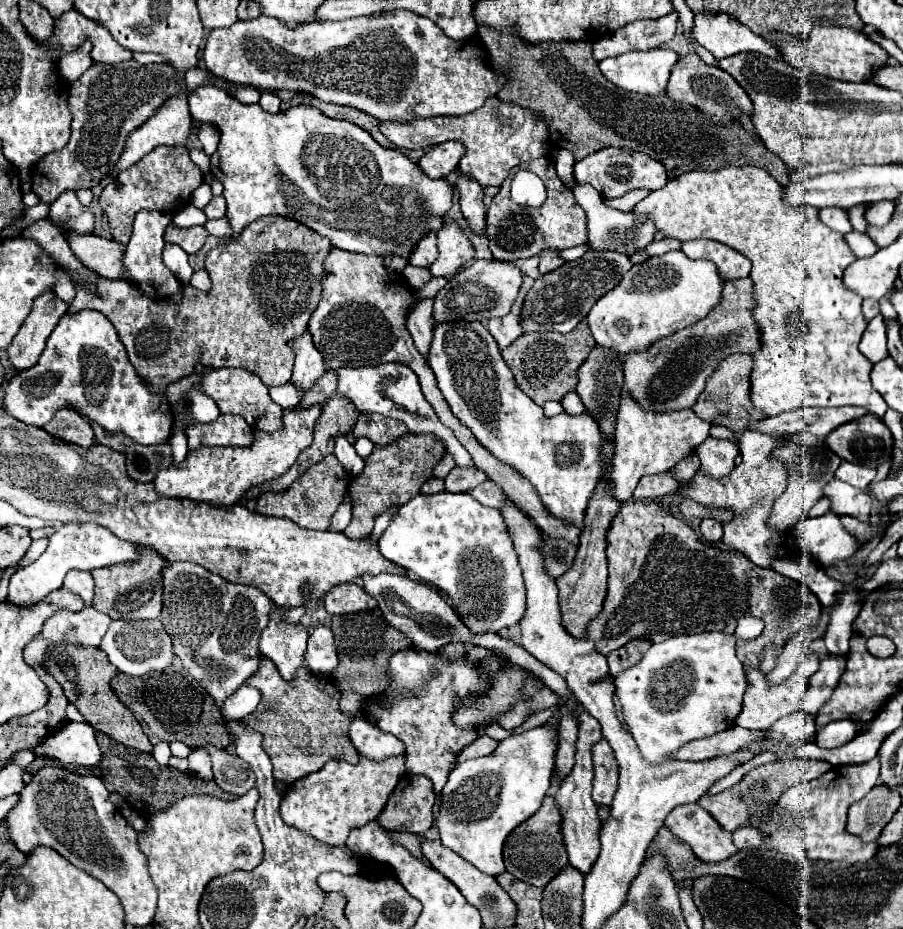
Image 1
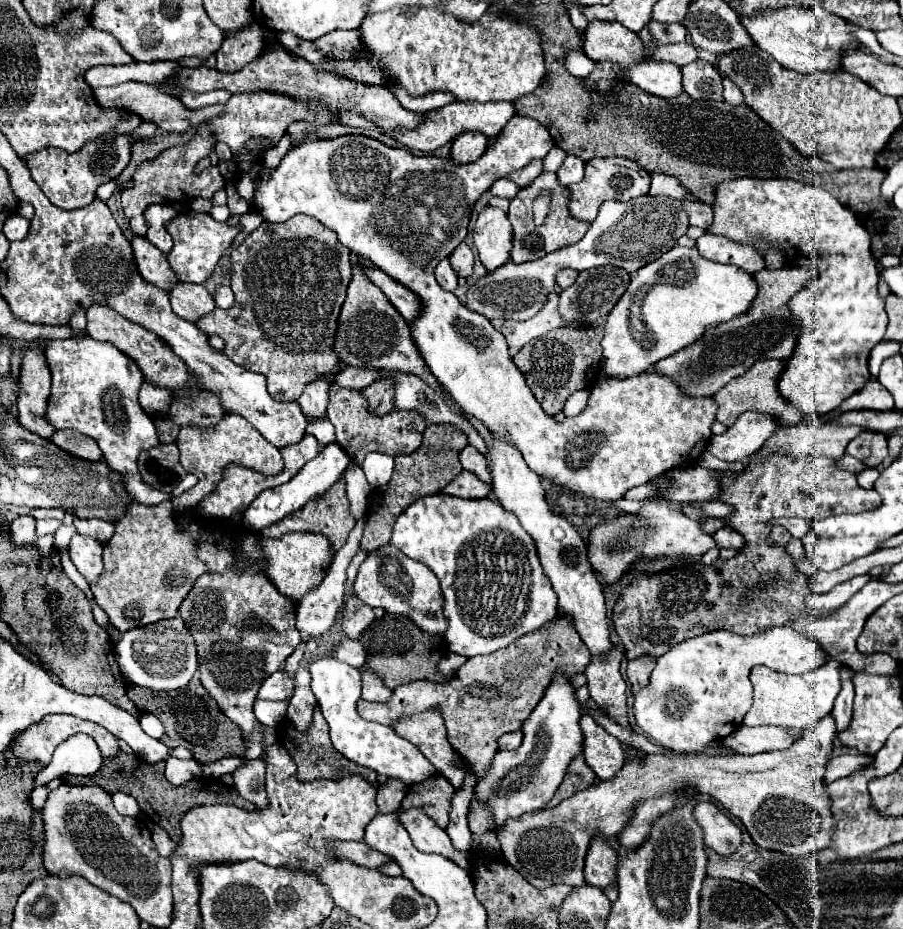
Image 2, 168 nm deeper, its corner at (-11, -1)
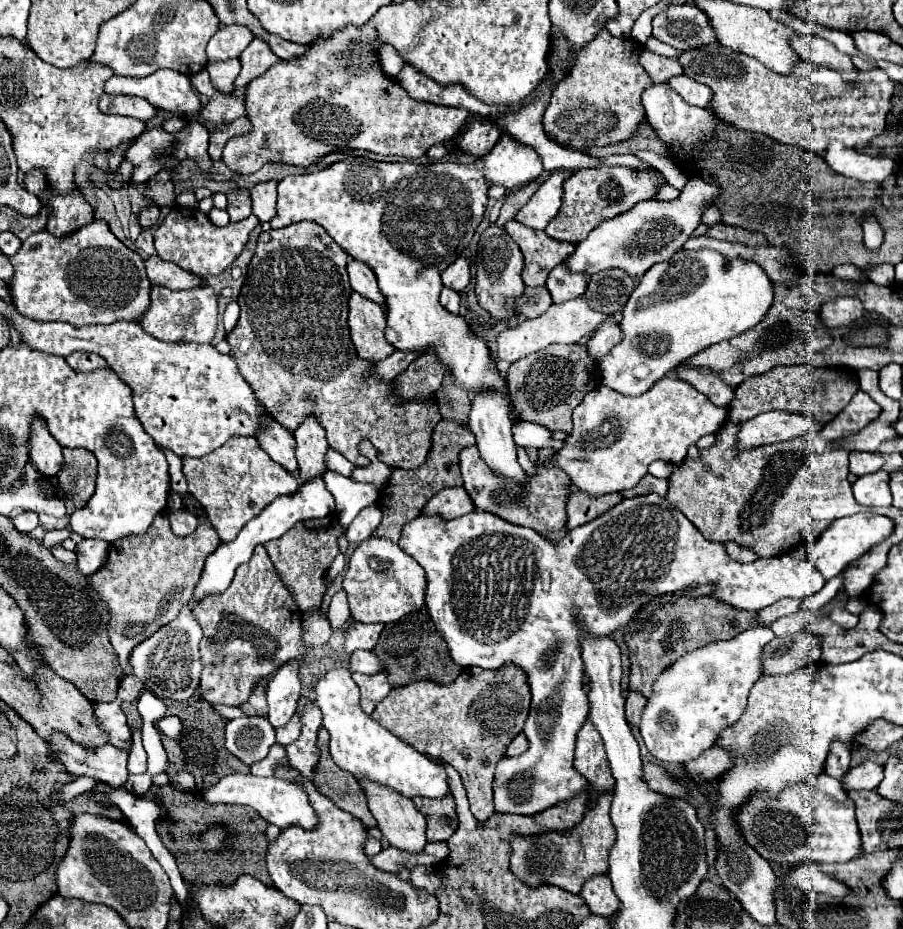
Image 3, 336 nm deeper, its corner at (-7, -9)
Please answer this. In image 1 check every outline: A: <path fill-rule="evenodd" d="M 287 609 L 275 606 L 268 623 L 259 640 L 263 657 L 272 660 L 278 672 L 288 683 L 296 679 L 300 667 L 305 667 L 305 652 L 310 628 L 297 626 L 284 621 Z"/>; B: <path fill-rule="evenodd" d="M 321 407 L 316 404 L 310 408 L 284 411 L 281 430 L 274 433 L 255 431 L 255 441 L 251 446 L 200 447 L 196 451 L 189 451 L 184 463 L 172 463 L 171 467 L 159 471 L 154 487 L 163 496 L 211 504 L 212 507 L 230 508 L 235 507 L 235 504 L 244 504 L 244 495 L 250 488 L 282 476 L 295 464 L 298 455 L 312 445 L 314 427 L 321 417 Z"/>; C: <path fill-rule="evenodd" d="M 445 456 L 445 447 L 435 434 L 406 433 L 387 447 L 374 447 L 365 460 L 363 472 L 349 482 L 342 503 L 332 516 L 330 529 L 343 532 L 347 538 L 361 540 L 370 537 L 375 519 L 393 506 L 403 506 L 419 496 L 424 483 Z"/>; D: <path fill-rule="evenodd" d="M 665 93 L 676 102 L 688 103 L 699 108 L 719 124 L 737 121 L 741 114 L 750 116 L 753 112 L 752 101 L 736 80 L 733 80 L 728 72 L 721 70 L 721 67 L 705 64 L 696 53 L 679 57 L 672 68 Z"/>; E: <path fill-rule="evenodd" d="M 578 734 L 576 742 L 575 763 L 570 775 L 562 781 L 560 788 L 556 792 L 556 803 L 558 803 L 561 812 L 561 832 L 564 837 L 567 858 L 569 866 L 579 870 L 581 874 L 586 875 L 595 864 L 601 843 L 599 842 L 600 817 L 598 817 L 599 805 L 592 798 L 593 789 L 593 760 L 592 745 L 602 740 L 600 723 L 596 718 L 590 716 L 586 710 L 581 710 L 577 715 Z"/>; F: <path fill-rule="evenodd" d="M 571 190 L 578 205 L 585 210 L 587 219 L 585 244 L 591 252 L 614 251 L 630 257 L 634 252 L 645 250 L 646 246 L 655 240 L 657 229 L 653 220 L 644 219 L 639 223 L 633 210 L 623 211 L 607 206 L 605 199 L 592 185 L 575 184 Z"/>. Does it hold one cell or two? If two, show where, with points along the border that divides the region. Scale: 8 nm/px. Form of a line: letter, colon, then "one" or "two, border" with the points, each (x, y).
A: one
B: one
C: two, border (346, 489), (349, 491), (352, 504), (352, 516), (343, 531)
D: one
E: one
F: one

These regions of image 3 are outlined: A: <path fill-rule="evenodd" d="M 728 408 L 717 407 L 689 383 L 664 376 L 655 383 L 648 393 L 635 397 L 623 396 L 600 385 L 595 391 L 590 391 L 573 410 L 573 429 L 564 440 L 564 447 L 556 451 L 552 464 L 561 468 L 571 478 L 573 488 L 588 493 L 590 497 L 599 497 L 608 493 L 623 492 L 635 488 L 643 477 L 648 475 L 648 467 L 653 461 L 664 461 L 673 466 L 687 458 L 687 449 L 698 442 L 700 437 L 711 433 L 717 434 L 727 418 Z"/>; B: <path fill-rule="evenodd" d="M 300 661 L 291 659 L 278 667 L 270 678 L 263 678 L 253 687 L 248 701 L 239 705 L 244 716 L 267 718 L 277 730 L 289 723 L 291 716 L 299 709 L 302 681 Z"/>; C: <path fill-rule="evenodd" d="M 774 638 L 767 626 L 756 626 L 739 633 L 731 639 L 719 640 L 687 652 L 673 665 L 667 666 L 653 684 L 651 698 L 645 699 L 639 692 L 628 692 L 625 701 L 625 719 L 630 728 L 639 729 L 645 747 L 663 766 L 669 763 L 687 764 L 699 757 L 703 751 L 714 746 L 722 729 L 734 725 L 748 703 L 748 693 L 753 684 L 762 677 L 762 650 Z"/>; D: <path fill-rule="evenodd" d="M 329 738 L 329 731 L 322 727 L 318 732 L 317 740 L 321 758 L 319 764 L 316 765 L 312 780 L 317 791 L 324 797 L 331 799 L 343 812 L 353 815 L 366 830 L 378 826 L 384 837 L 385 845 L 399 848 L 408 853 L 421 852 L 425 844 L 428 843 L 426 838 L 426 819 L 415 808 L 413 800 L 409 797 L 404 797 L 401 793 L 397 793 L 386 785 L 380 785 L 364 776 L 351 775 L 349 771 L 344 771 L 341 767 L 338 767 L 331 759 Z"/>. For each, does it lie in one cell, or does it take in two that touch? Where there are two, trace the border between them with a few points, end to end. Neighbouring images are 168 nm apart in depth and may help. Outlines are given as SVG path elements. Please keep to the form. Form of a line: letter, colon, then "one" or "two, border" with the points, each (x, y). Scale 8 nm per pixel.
A: one
B: two, border (270, 678), (265, 687), (266, 717)
C: two, border (648, 699), (639, 717), (640, 729)
D: two, border (354, 775), (366, 799), (367, 808), (376, 820), (377, 825)

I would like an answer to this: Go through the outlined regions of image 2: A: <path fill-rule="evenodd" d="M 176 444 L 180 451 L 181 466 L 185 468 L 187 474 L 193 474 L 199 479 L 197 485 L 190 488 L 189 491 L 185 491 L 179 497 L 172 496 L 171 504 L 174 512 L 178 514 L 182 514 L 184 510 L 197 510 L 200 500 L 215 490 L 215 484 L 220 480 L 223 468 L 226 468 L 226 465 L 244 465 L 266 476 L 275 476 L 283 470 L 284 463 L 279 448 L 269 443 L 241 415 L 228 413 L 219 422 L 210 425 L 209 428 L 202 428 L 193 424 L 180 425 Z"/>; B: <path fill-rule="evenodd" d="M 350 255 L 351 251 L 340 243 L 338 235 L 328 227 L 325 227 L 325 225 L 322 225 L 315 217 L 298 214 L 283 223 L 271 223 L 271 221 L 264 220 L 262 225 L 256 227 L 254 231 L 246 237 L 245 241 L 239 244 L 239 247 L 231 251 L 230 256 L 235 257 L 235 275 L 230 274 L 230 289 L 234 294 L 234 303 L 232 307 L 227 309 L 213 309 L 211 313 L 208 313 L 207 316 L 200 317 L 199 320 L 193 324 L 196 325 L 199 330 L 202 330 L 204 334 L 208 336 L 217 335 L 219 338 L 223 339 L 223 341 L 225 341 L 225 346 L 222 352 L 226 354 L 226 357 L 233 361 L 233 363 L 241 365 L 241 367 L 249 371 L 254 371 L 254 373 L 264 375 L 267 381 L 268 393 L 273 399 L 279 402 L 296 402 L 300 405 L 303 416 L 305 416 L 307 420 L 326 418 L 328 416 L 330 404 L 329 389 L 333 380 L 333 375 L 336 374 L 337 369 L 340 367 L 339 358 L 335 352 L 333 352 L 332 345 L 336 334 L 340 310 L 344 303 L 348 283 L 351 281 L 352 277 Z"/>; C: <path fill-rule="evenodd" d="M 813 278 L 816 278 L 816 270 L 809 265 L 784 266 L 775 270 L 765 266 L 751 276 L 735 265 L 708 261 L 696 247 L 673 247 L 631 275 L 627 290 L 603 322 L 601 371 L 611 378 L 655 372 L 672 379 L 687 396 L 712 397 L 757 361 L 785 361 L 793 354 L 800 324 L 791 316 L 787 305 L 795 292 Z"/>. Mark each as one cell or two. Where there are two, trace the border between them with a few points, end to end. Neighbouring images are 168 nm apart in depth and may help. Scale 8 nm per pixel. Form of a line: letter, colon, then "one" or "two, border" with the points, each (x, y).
A: one
B: two, border (332, 375), (324, 373), (312, 379), (302, 389), (296, 401)
C: two, border (752, 276), (757, 292), (745, 312), (709, 328), (697, 340), (659, 360), (649, 370)

